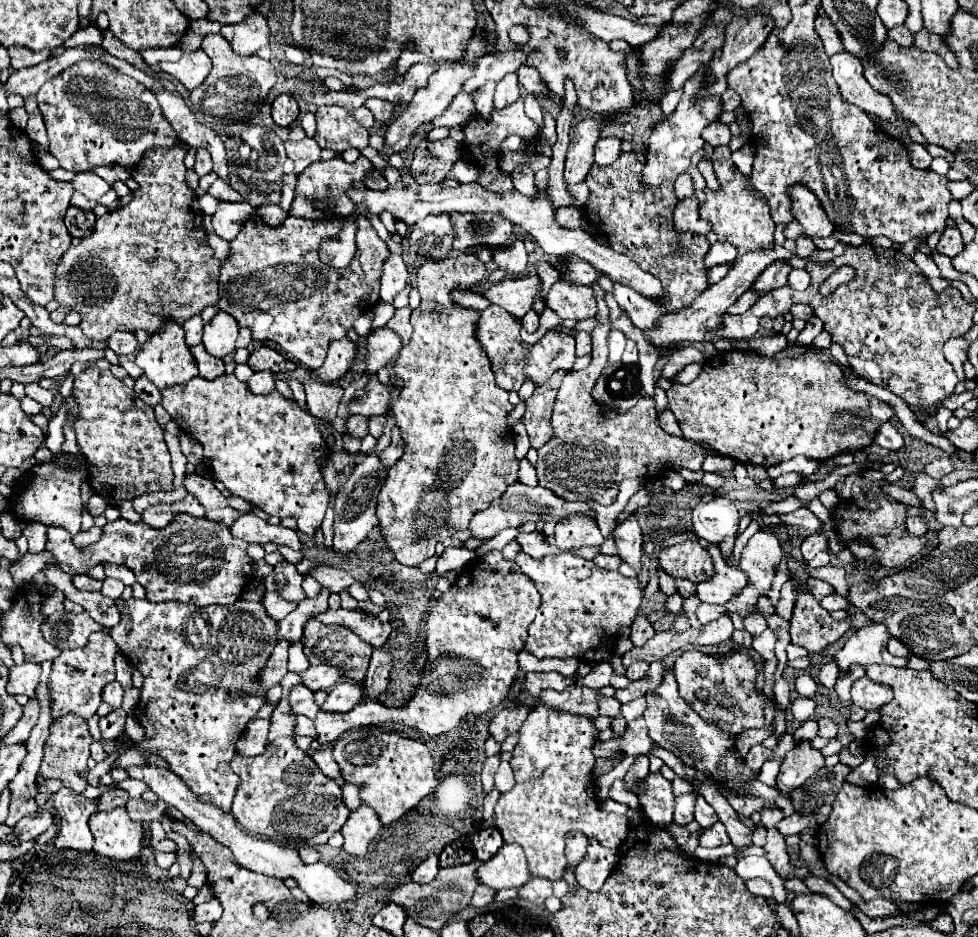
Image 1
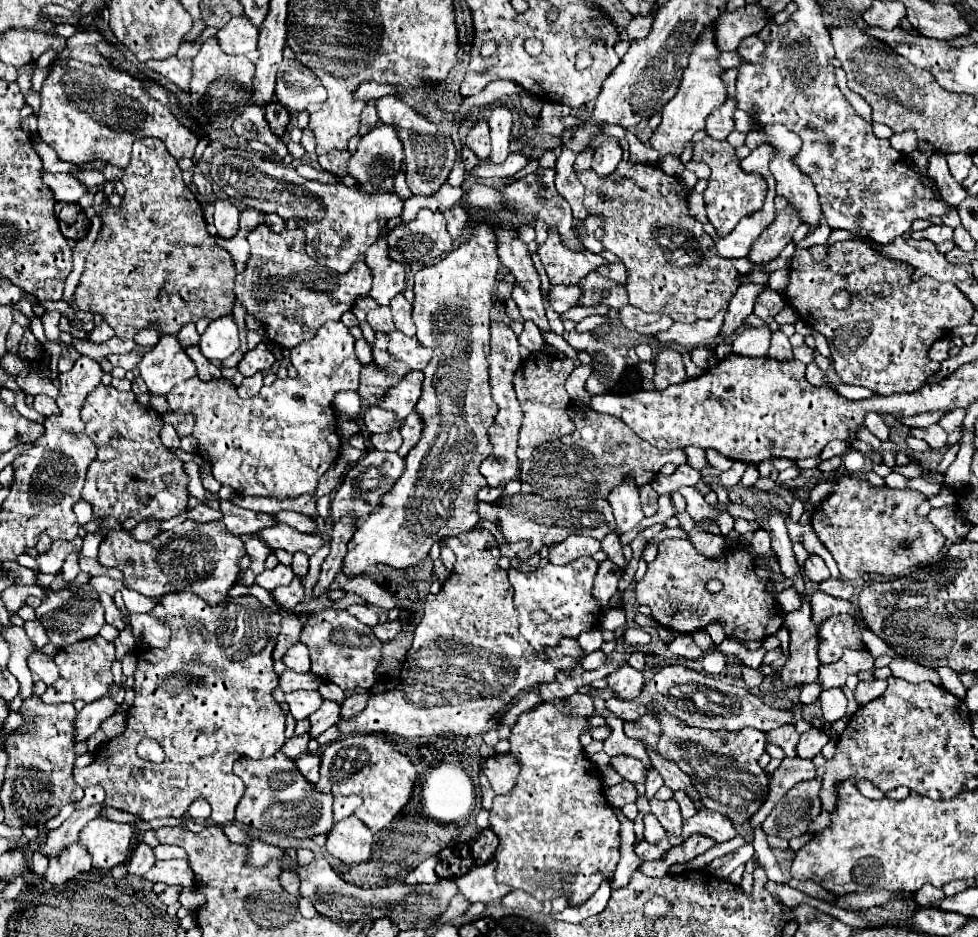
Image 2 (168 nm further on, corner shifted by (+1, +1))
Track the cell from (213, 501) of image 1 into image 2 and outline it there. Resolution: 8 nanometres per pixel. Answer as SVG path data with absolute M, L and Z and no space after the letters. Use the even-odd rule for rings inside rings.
M221 501L221 513L223 513L223 521L225 521L227 529L235 535L255 533L255 531L267 529L267 527L273 527L279 523L277 513L259 513L259 511L241 509L229 501Z

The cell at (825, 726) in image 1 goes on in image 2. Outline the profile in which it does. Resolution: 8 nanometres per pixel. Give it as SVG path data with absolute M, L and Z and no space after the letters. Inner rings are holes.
M811 727L807 733L801 735L801 739L797 743L797 757L813 759L827 743L829 743L829 737L823 731L819 731L817 727Z

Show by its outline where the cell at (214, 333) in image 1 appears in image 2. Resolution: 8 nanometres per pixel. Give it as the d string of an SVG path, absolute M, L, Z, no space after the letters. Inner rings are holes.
M225 315L221 319L211 321L207 331L201 335L199 349L209 361L223 361L233 355L239 349L239 333L235 319L231 315Z

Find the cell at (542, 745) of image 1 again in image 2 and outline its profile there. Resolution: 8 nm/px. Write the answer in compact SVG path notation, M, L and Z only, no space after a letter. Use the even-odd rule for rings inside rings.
M539 703L533 711L521 715L521 719L515 723L515 727L511 729L511 737L509 737L509 743L511 743L511 753L521 757L521 775L519 775L519 781L517 785L513 787L513 791L509 795L501 795L501 797L495 797L493 801L493 809L489 813L489 823L491 823L491 829L493 833L499 837L499 847L495 851L495 879L497 883L505 883L513 889L523 889L527 891L529 895L533 895L537 901L553 901L555 897L559 895L565 895L569 897L569 905L571 907L577 907L577 905L583 905L601 885L601 881L611 881L613 875L615 875L615 869L619 865L619 819L613 811L613 807L605 801L603 797L603 785L599 781L599 775L597 775L597 769L595 765L583 755L583 747L579 743L579 735L587 729L587 719L583 717L569 717L569 715L563 715L559 713L551 703Z

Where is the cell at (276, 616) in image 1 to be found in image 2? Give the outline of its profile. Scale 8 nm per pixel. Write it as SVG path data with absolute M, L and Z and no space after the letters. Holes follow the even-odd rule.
M295 577L293 583L287 585L287 587L277 587L273 593L275 593L275 599L277 599L283 607L295 607L295 605L301 603L303 597L305 597L305 589L303 589L303 583L301 583L299 577Z

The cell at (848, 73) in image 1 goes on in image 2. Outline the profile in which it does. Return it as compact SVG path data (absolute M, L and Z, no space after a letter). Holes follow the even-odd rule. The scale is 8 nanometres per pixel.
M905 131L903 135L893 135L891 139L891 145L901 151L903 155L909 155L911 151L917 149L917 141L915 141L915 131Z

